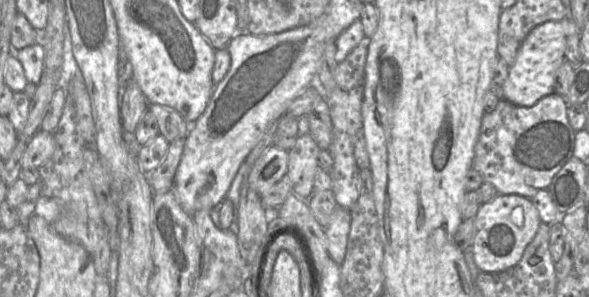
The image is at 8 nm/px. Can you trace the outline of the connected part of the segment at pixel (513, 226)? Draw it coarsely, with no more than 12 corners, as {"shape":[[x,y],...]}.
{"shape":[[498,194],[474,217],[480,272],[516,265],[541,219],[531,198]]}

